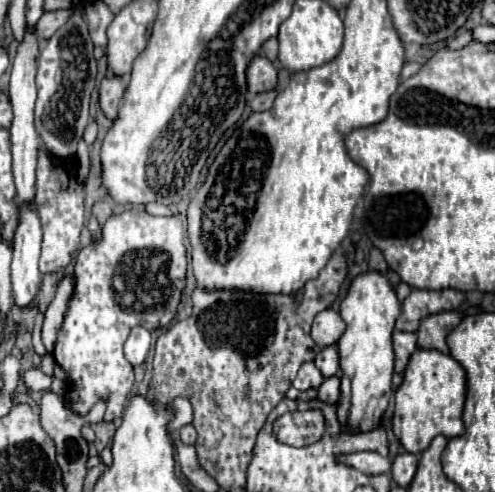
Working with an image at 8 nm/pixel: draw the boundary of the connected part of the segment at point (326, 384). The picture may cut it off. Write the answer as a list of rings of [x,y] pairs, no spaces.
[[[335,373],[333,377],[327,377],[319,385],[319,399],[325,401],[325,403],[337,403],[337,399],[339,399],[339,385],[341,385],[339,373]]]

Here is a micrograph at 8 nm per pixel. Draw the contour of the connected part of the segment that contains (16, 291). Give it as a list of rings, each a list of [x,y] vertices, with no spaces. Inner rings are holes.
[[[23,207],[21,223],[13,241],[13,265],[11,265],[11,283],[13,283],[13,301],[17,307],[27,307],[43,281],[43,275],[37,267],[41,251],[41,223],[33,209]]]

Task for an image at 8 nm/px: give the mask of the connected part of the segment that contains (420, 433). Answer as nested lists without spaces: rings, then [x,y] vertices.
[[[417,349],[403,375],[403,383],[395,391],[395,415],[393,433],[399,437],[409,453],[421,453],[429,447],[431,439],[445,435],[447,439],[457,437],[465,431],[463,427],[463,403],[467,391],[465,369],[445,353],[437,349]]]

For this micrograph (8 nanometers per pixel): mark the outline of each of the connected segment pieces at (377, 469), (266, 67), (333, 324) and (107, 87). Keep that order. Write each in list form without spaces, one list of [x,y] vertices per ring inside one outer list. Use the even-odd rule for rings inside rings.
[[[353,453],[353,455],[345,455],[341,457],[341,461],[349,467],[359,469],[365,475],[381,475],[387,473],[391,469],[391,461],[379,453]]]
[[[257,55],[251,61],[249,69],[247,69],[247,83],[249,83],[249,93],[251,95],[275,89],[275,85],[277,85],[277,71],[275,71],[273,63],[267,57]]]
[[[325,309],[315,317],[311,327],[311,337],[319,347],[329,347],[339,341],[343,331],[345,331],[345,321],[341,319],[341,315],[333,309]]]
[[[105,75],[99,87],[99,101],[101,101],[101,109],[109,119],[117,117],[117,109],[119,103],[123,99],[125,93],[125,79],[123,77],[115,77],[115,75]]]

